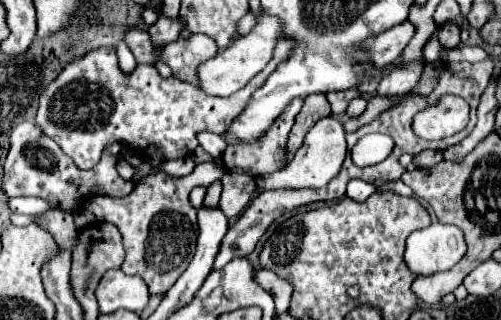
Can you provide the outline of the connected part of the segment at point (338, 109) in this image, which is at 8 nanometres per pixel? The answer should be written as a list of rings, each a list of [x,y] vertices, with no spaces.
[[[346,89],[346,91],[332,91],[326,95],[330,107],[332,107],[332,113],[334,115],[340,115],[346,111],[348,103],[354,99],[354,97],[363,97],[366,100],[370,99],[370,95],[366,93],[361,93],[358,89]]]

